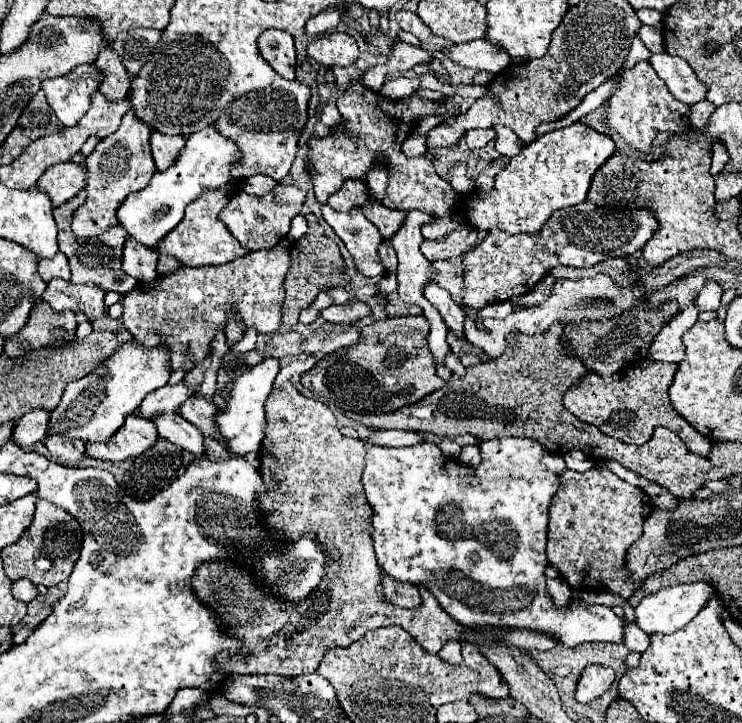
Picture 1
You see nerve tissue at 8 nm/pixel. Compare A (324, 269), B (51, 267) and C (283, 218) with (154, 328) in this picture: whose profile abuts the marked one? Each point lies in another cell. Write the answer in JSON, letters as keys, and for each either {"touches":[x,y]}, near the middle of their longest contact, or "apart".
{"A":{"touches":[283,283]},"B":"apart","C":{"touches":[269,248]}}

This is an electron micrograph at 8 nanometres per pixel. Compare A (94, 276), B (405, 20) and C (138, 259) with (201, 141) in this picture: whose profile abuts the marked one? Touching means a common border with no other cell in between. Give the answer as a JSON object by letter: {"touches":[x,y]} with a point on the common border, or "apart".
{"A":{"touches":[124,228]},"B":"apart","C":{"touches":[140,243]}}

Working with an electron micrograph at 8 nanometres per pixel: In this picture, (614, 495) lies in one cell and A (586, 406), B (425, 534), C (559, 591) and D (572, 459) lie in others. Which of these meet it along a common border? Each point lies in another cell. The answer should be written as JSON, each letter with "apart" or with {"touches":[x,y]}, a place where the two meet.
{"A":"apart","B":{"touches":[548,517]},"C":{"touches":[566,582]},"D":{"touches":[580,471]}}

